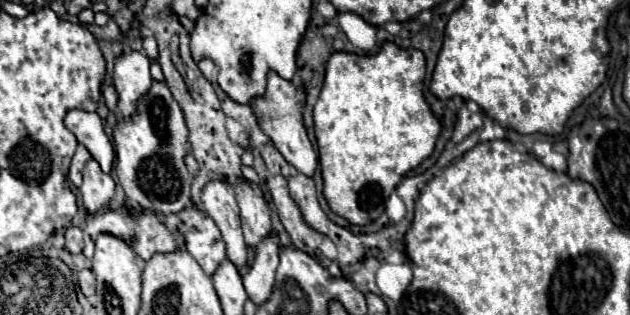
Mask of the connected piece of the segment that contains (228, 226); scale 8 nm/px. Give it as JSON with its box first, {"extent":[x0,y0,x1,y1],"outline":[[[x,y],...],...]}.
{"extent":[203,181,249,267],"outline":[[[211,181],[203,189],[203,205],[207,215],[215,221],[221,237],[227,245],[227,259],[237,267],[245,267],[249,261],[247,245],[239,225],[239,207],[235,205],[235,193],[227,181]]]}

